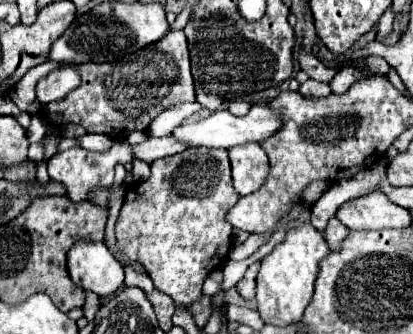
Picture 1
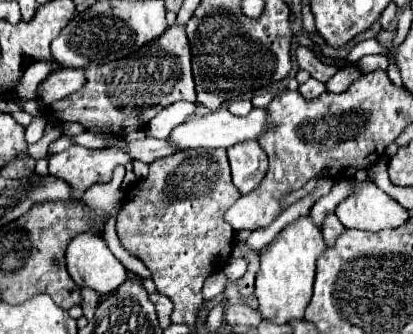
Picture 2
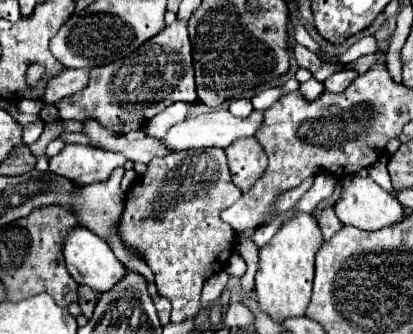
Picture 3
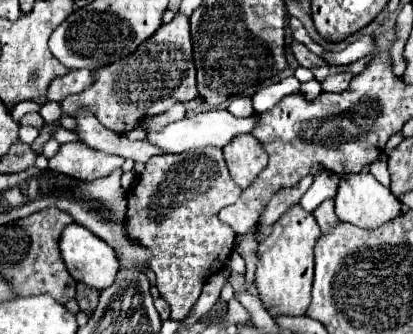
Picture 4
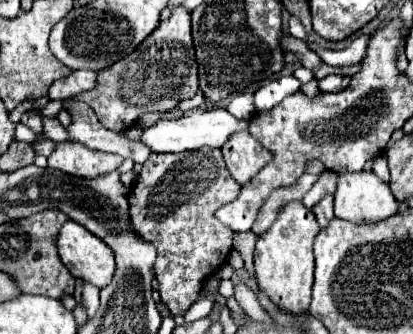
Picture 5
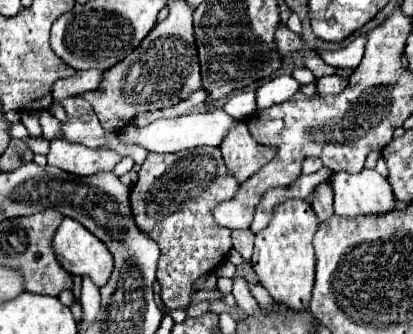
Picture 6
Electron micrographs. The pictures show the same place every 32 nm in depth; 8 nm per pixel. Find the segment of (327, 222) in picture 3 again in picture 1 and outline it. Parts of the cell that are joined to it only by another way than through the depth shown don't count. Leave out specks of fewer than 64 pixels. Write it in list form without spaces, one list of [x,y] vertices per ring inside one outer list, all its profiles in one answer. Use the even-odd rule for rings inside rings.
[[[334,216],[330,218],[328,222],[328,228],[326,228],[326,242],[332,250],[340,248],[340,240],[344,240],[344,236],[348,236],[348,228],[344,228],[344,224],[340,224],[340,220]]]

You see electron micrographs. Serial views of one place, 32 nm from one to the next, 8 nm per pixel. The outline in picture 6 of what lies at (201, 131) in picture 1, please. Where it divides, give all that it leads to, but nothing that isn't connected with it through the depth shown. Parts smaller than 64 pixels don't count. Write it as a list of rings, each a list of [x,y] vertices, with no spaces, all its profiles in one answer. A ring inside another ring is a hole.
[[[214,108],[210,112],[192,112],[192,114],[184,114],[178,118],[160,118],[144,128],[130,124],[122,128],[118,134],[126,144],[140,144],[150,152],[182,152],[182,150],[192,150],[198,146],[222,144],[224,136],[230,132],[234,124],[236,124],[236,118],[228,116],[222,108]]]

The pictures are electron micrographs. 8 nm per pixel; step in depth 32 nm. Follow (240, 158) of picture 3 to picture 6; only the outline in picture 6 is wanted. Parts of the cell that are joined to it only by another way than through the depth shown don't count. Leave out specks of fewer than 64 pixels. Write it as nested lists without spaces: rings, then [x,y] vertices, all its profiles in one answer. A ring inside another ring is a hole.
[[[244,122],[236,124],[236,128],[230,130],[230,134],[220,144],[226,168],[230,174],[244,182],[250,176],[254,176],[264,164],[268,164],[274,158],[274,148],[268,148],[264,144],[258,144]]]

